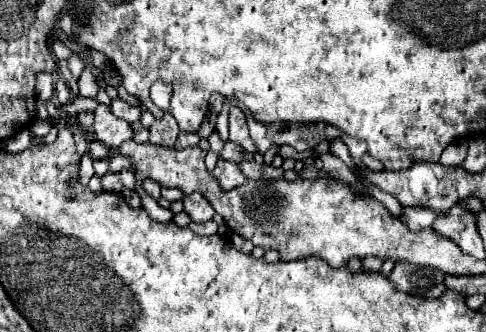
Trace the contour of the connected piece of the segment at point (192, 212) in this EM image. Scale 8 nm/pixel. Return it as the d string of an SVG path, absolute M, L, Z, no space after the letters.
M202 193L186 195L182 201L184 201L184 211L190 215L190 219L194 223L204 223L204 221L212 219L214 209L212 209L212 205L208 203L208 199Z

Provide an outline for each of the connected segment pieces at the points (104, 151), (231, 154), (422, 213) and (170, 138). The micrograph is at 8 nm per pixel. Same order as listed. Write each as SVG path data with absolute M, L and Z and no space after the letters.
M94 140L89 147L89 154L93 160L100 160L107 158L109 155L110 149L104 145L101 141Z
M226 141L224 147L222 147L222 151L218 153L218 157L220 157L220 159L226 159L226 161L240 163L240 161L244 161L242 151L244 151L244 149L242 149L240 145L236 145L236 143L232 143L232 141Z
M402 207L400 221L404 221L404 225L408 225L410 231L420 231L420 229L432 227L432 221L438 215L440 213L436 213L432 209L408 209L408 207Z
M164 115L162 119L154 121L154 125L150 127L150 143L174 147L178 133L180 133L180 129L178 129L176 121L170 115Z

